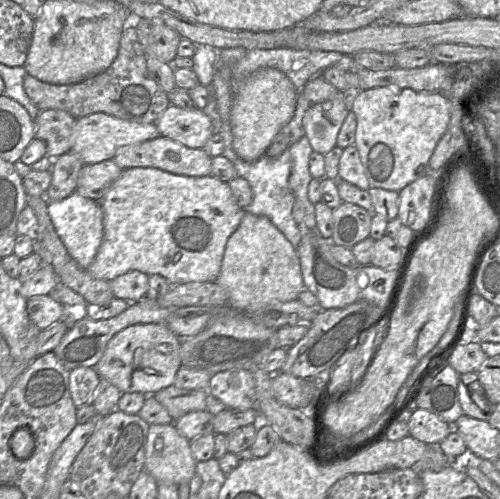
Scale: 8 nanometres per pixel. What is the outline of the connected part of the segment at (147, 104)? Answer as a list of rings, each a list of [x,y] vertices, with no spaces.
[[[134,24],[124,29],[118,56],[103,73],[67,85],[46,83],[27,73],[23,86],[28,97],[40,110],[64,110],[76,119],[101,112],[137,123],[156,123],[171,105],[166,91],[149,74],[146,51]]]

